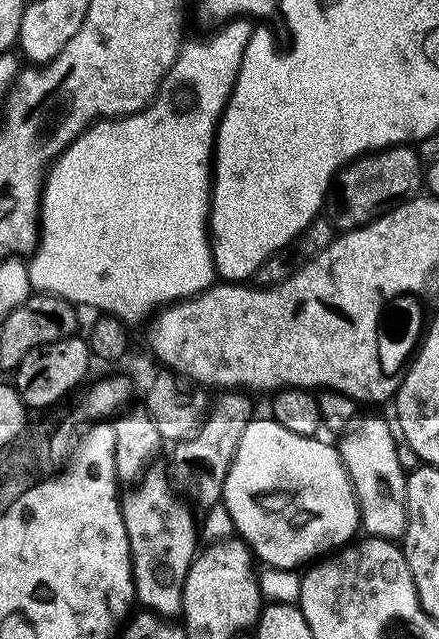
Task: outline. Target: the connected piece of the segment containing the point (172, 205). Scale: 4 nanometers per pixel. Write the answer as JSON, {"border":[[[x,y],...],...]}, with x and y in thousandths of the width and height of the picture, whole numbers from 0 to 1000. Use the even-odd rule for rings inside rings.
{"border":[[[535,30],[515,34],[510,39],[499,39],[485,47],[487,52],[481,58],[460,58],[453,64],[426,63],[417,69],[415,75],[405,78],[405,89],[396,94],[396,103],[378,113],[378,121],[369,127],[369,138],[360,141],[358,152],[349,160],[333,166],[330,171],[317,174],[317,177],[298,177],[292,183],[276,186],[235,186],[214,191],[203,202],[194,202],[189,208],[166,221],[139,243],[132,244],[132,250],[114,260],[105,282],[96,293],[96,324],[91,329],[91,376],[87,379],[87,388],[77,391],[73,401],[66,404],[64,413],[68,416],[68,451],[71,454],[89,459],[116,459],[130,465],[141,465],[146,469],[157,471],[162,477],[171,480],[189,480],[198,477],[205,484],[223,484],[214,487],[230,487],[241,493],[257,493],[280,505],[298,505],[296,502],[323,502],[330,504],[344,493],[362,488],[371,480],[399,473],[417,469],[426,465],[444,465],[451,459],[462,459],[465,454],[476,452],[481,446],[492,440],[492,423],[487,419],[487,397],[483,394],[483,379],[478,376],[478,360],[474,357],[478,351],[478,299],[483,294],[483,247],[487,243],[487,210],[497,207],[497,188],[506,185],[506,177],[515,171],[515,164],[524,160],[524,146],[533,139],[533,131],[542,122],[542,113],[551,103],[551,94],[556,92],[556,80],[565,74],[565,61],[574,61],[579,47],[583,44],[581,34],[569,30]]]}

